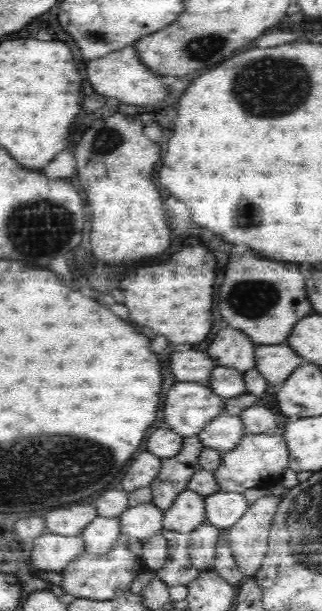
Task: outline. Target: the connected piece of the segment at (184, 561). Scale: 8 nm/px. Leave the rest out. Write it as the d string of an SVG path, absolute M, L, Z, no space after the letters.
M164 530L162 533L167 540L167 550L169 551L163 567L155 573L168 586L187 586L187 583L193 581L200 573L189 557L190 535L168 530Z

